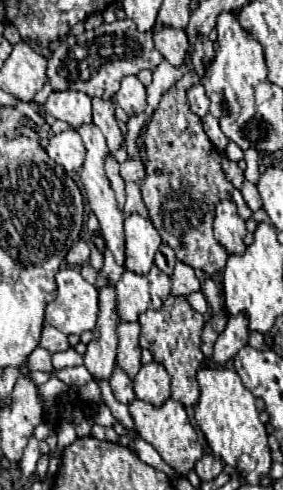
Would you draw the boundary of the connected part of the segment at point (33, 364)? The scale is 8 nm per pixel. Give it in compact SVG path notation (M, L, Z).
M35 347L33 353L27 357L27 369L37 369L37 371L51 371L51 353L47 353L47 349L43 347Z

